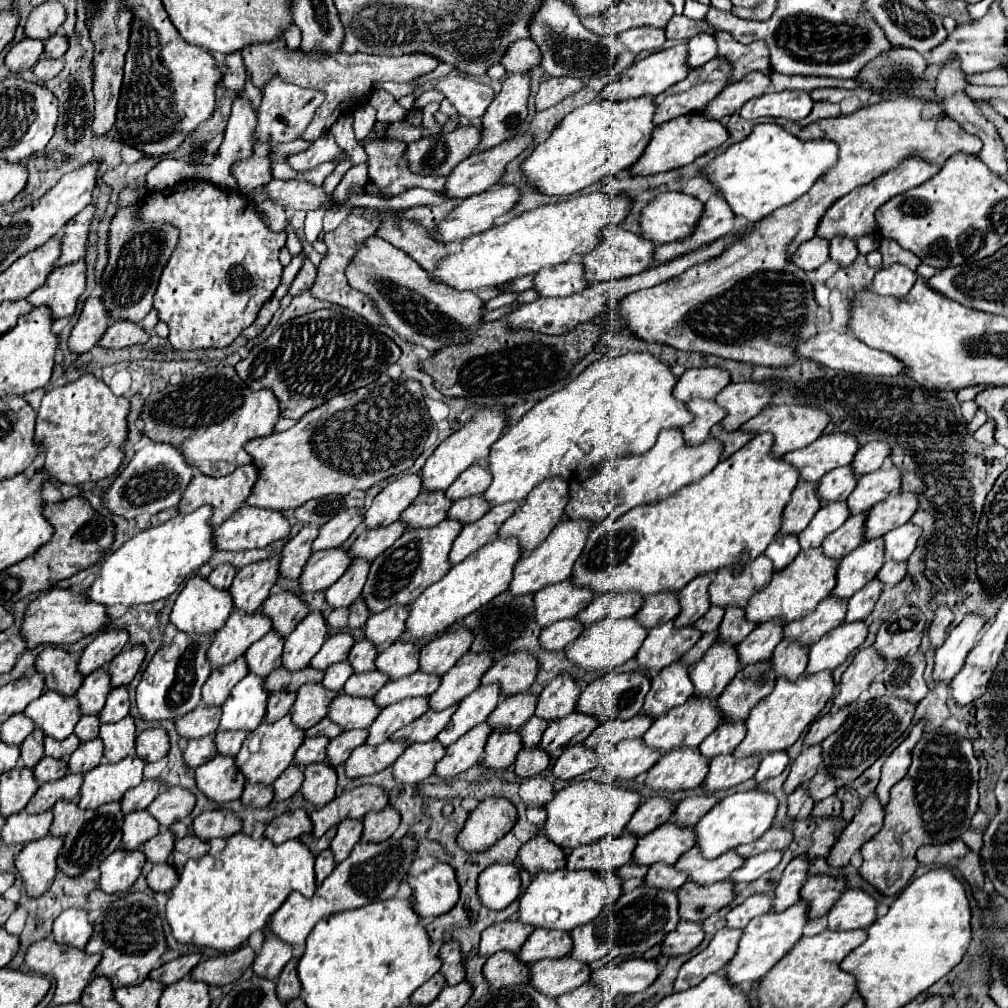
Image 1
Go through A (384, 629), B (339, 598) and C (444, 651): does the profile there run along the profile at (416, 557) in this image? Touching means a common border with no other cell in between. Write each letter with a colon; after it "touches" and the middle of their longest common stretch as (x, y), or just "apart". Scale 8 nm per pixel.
A: touches (388, 608)
B: touches (365, 580)
C: apart

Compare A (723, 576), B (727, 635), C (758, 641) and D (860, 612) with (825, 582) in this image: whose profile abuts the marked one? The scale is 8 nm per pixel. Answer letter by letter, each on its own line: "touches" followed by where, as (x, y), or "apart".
A: touches (759, 590)
B: touches (748, 620)
C: touches (770, 620)
D: apart

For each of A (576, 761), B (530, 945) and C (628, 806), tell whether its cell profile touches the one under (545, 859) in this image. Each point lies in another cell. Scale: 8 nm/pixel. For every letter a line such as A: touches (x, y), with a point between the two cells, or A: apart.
A: apart
B: apart
C: touches (554, 843)

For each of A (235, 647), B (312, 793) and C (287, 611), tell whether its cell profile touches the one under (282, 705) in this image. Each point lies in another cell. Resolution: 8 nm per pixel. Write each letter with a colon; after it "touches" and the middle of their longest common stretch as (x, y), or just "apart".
A: apart
B: apart
C: apart

